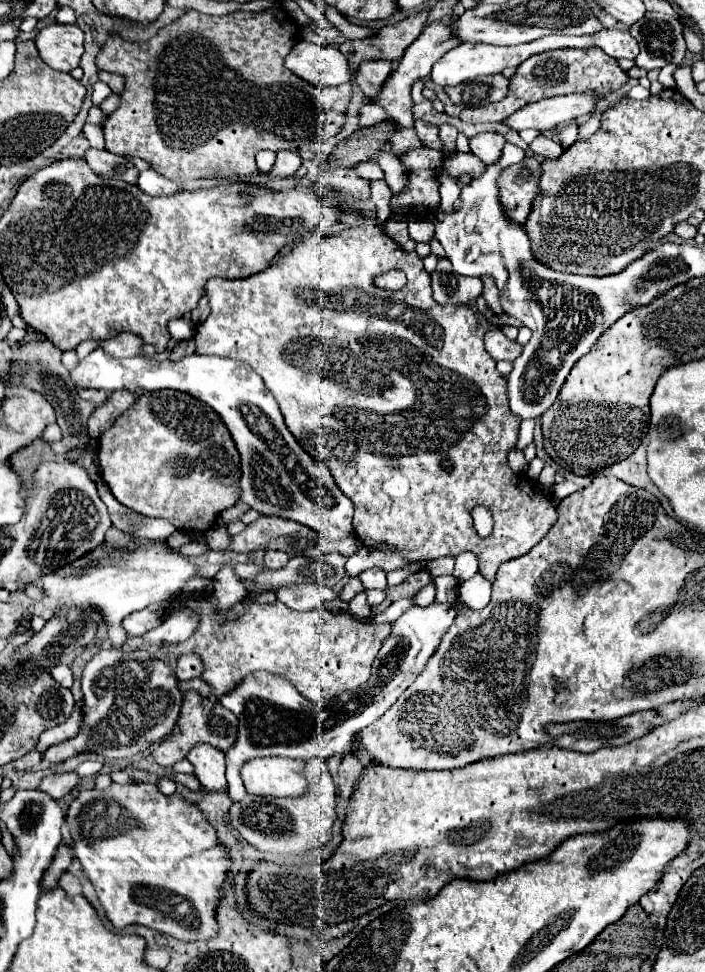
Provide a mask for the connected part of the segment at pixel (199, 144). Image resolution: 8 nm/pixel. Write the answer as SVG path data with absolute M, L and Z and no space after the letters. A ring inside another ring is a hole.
M269 8L259 14L239 10L239 12L233 12L227 16L207 16L207 14L199 14L199 12L189 10L171 26L159 30L159 34L145 44L131 44L131 42L121 40L119 36L111 36L109 44L105 44L105 48L101 48L101 56L97 56L97 68L107 70L107 72L115 72L115 74L123 74L125 76L125 90L121 94L121 106L111 116L107 116L107 120L103 124L105 150L119 154L119 156L143 158L143 160L151 162L159 174L163 174L165 178L175 180L175 182L187 182L193 178L219 178L219 180L229 178L233 182L235 180L247 182L247 178L257 172L255 154L259 150L273 150L273 152L299 150L303 146L311 146L315 142L325 142L327 138L339 134L341 128L345 126L347 106L351 100L351 84L341 84L335 88L317 88L317 86L307 84L305 80L293 76L283 66L283 60L285 60L287 52L293 48L293 42L299 42L299 30L297 30L297 24L293 22L293 18L283 8Z

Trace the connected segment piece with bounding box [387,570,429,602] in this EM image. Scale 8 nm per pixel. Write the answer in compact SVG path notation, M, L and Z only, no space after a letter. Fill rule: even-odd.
M419 570L415 574L411 574L405 582L401 582L399 586L393 586L387 590L387 600L395 602L401 598L411 598L415 596L425 584L429 584L429 574L425 570Z

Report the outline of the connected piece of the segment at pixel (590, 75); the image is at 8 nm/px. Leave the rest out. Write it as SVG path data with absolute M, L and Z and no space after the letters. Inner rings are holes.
M557 50L557 52L543 52L537 56L531 56L529 60L525 60L525 64L521 64L515 72L515 76L511 78L509 84L509 92L503 100L489 104L485 108L477 108L477 110L461 110L461 120L465 122L473 122L473 124L483 124L483 122L501 122L505 120L505 116L511 116L513 112L517 112L519 108L543 100L543 98L553 98L553 96L565 96L565 94L583 94L583 92L593 92L595 100L603 100L609 92L621 88L625 82L629 80L627 72L623 72L617 64L617 60L613 60L611 56L603 56L601 50Z

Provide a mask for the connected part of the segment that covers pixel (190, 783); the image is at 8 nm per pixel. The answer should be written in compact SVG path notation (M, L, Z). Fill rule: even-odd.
M174 773L173 779L191 791L197 791L200 788L200 783L193 774Z

